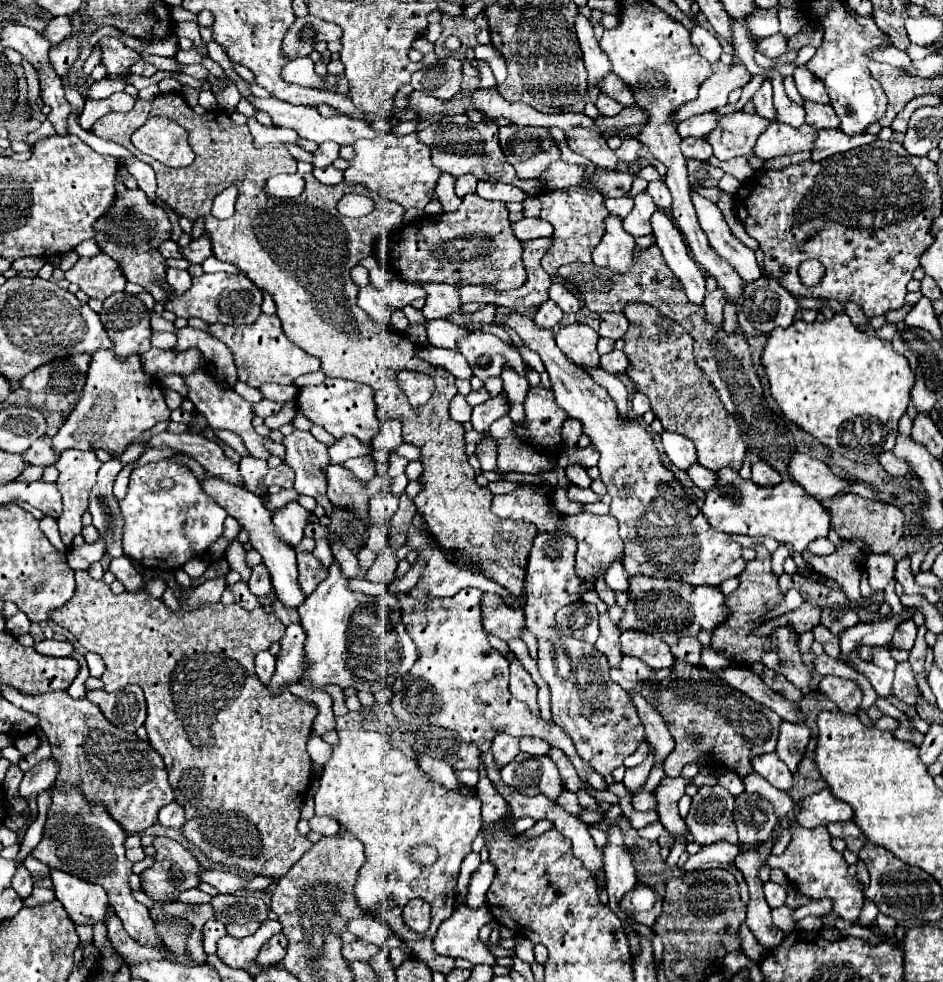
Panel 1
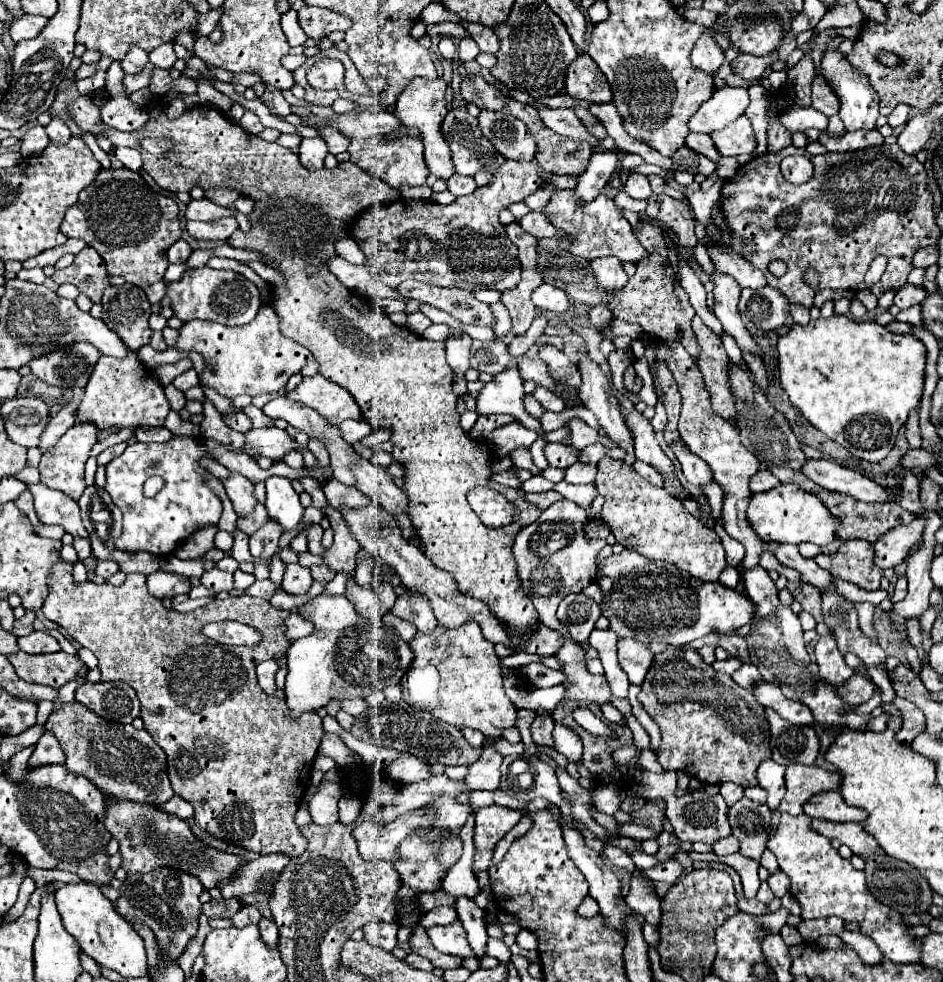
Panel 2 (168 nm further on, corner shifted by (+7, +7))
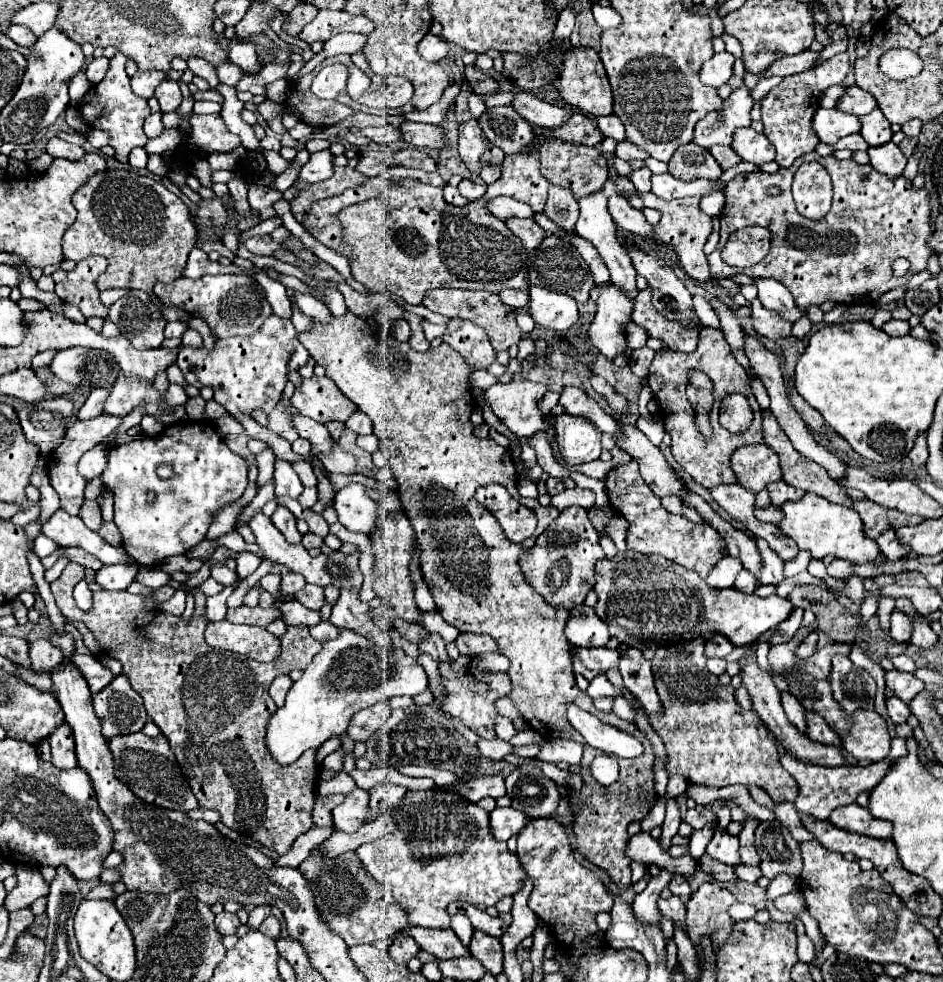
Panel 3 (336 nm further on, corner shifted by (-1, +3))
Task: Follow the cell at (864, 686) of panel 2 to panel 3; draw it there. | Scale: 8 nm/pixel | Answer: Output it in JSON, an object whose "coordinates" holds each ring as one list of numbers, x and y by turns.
{"coordinates":[[888,697,886,699,886,709,888,709,888,715,894,723,904,723,910,715,910,709,908,705,904,705,898,697]]}

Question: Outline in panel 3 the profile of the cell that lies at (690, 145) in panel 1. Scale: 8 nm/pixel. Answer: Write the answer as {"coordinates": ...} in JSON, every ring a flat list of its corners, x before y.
{"coordinates":[[714,145,714,147,710,147,708,151,710,151,710,155,720,163,722,169,730,169,730,167,734,167,734,165,740,161,740,157,732,151,732,147]]}

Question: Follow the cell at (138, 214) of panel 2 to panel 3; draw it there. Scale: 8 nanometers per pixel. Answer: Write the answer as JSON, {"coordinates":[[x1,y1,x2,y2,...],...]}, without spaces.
{"coordinates":[[106,169,90,177,90,181,80,191,74,193,72,205,76,207,78,217,64,233,64,241,62,241,64,257,72,261,82,261,88,255,106,257,108,269,98,279,100,291,108,287,128,287,128,289,142,289,146,293,152,293,158,281,168,283,182,275,188,253,196,245,198,233,188,207,162,183,154,181,152,177,138,175,132,169,114,169,114,171]]}

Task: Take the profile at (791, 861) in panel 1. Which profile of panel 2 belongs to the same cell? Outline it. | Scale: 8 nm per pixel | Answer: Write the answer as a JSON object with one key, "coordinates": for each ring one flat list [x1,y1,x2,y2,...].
{"coordinates":[[782,813,780,825,772,839,768,841,768,849,776,855,780,869,792,881,792,895,802,905,802,919,820,919,820,917,840,917,844,921,856,921,860,931,870,937,884,957,894,963,920,963,922,943,918,937,908,933,902,915,882,905,874,895,868,893,864,871,856,871,848,859,842,859,840,853,830,845,830,839,814,833,810,829,810,817,794,817]]}

